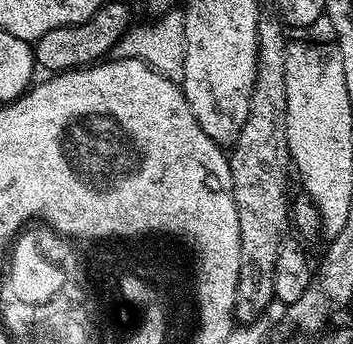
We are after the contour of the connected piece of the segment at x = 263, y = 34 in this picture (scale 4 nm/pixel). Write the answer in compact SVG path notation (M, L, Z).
M264 16L259 22L255 90L251 96L249 115L229 153L243 240L243 262L235 296L235 320L239 323L250 323L262 318L267 304L275 301L275 264L279 248L288 236L287 165L289 169L291 150L285 87L285 51L289 44L286 31L288 32L282 20L274 21L273 18Z

